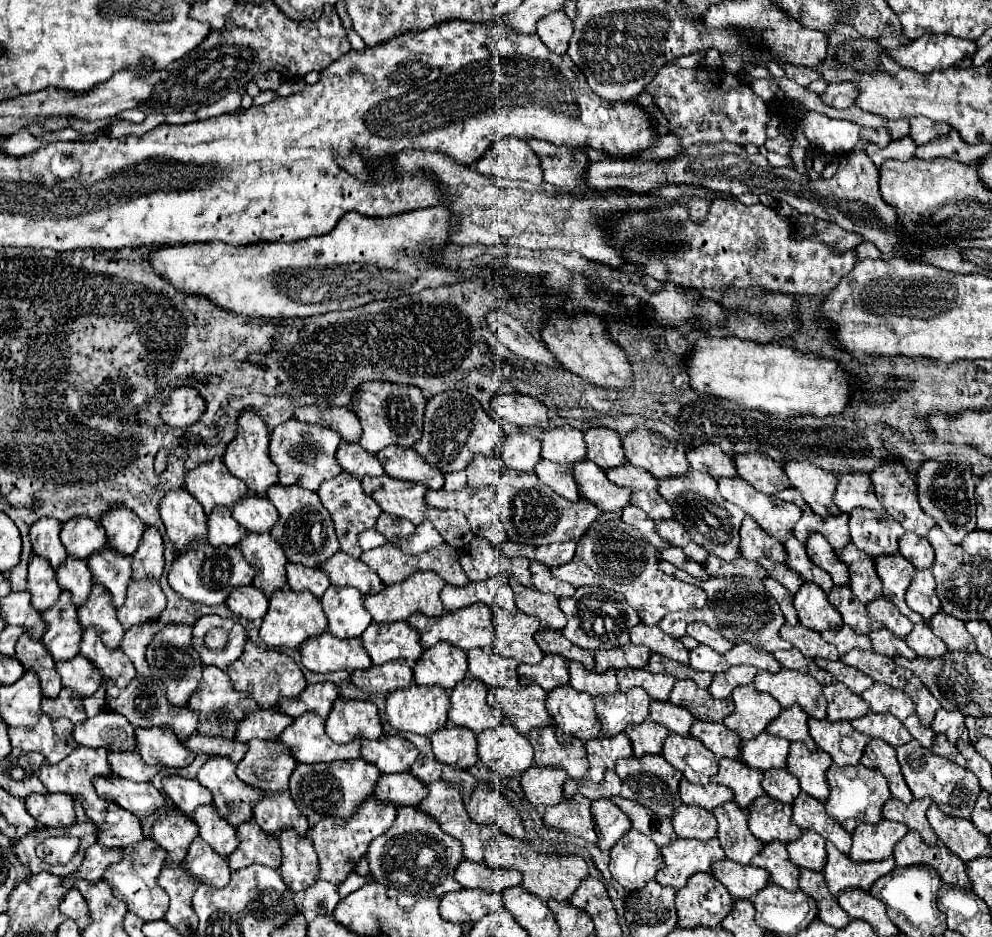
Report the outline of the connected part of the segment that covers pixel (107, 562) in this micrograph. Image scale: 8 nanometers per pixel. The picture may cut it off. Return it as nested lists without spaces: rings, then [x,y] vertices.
[[[105,547],[103,551],[93,553],[87,563],[93,579],[113,595],[113,605],[121,607],[121,603],[125,603],[125,593],[133,575],[131,555],[123,555],[113,547]]]

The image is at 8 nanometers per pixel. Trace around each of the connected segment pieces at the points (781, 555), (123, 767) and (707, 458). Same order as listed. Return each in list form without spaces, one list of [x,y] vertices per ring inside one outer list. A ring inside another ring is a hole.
[[[745,515],[743,525],[741,525],[741,541],[739,541],[739,553],[747,559],[761,559],[761,557],[769,557],[773,561],[785,563],[787,553],[783,549],[783,543],[779,543],[777,539],[773,539],[771,535],[765,533],[765,529],[761,529],[757,523],[753,523],[753,519],[749,515]]]
[[[109,751],[107,759],[113,773],[131,781],[151,781],[151,777],[161,771],[157,767],[145,765],[137,751]]]
[[[701,445],[701,447],[695,447],[695,449],[687,451],[687,459],[689,459],[693,469],[697,469],[697,471],[709,471],[715,479],[737,475],[733,459],[729,455],[725,455],[719,445]]]

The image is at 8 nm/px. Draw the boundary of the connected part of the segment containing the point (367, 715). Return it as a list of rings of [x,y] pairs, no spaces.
[[[341,695],[333,703],[325,729],[337,743],[349,743],[357,735],[367,739],[379,739],[383,735],[379,711],[373,701],[343,699]]]

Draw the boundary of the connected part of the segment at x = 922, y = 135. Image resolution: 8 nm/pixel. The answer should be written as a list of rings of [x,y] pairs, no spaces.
[[[921,115],[917,119],[911,119],[911,137],[917,145],[925,145],[935,137],[947,135],[951,131],[951,127],[947,123],[933,123],[931,119],[921,119]]]

